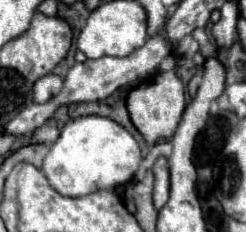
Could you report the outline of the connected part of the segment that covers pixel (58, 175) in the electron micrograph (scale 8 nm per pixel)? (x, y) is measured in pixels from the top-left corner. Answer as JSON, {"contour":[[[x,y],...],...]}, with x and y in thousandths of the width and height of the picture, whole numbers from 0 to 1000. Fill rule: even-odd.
{"contour":[[[362,496],[280,522],[175,685],[175,746],[215,815],[264,849],[337,849],[402,815],[459,815],[524,780],[573,703],[573,642],[549,591],[484,530]]]}

